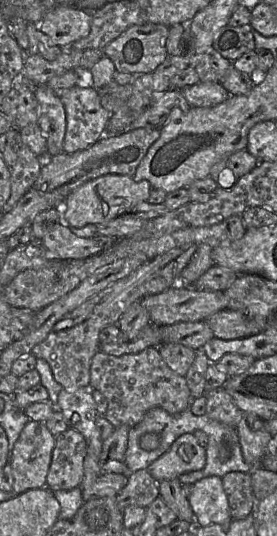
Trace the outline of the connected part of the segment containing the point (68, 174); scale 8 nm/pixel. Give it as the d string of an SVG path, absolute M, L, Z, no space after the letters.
M135 129L119 135L104 135L89 148L47 158L33 188L44 193L50 208L63 205L66 197L82 184L106 174L132 177L150 146L159 138L160 129Z

